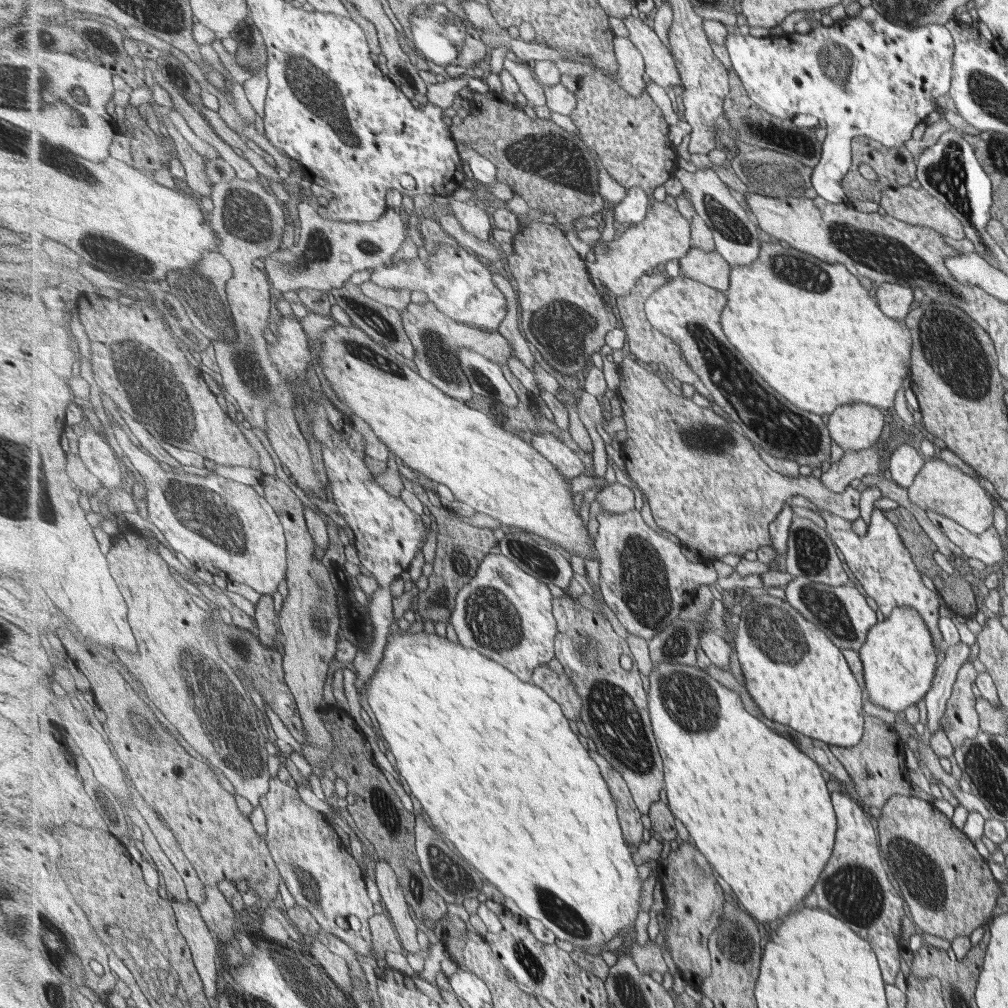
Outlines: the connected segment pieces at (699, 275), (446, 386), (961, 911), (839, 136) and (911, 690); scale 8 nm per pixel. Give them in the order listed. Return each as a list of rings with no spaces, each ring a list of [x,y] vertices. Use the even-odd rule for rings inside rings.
[[[694,246],[680,262],[685,276],[726,292],[732,286],[733,266],[718,250],[705,252]]]
[[[432,300],[424,304],[410,304],[406,310],[402,311],[402,316],[405,320],[405,328],[409,339],[413,341],[417,349],[417,356],[413,363],[415,369],[424,378],[430,379],[430,382],[433,382],[437,388],[459,401],[470,401],[476,393],[473,390],[470,378],[466,376],[466,372],[461,366],[457,354],[461,348],[476,350],[493,362],[501,363],[505,367],[508,367],[506,363],[514,354],[512,342],[504,334],[500,334],[498,331],[493,333],[482,332],[477,328],[457,322],[456,319],[444,313]]]
[[[894,794],[880,810],[882,816],[877,821],[882,858],[886,858],[890,877],[900,886],[902,898],[906,898],[906,904],[910,906],[913,923],[920,926],[924,933],[950,942],[958,935],[970,937],[973,930],[979,926],[987,928],[990,919],[994,919],[993,909],[1003,891],[998,880],[994,879],[992,872],[988,870],[989,864],[982,860],[982,856],[974,850],[972,842],[964,836],[965,832],[960,832],[956,826],[952,826],[952,822],[944,814],[940,818],[940,812],[934,805],[912,795]]]
[[[874,6],[862,7],[858,15],[854,17],[847,17],[846,19],[834,22],[832,25],[826,25],[824,28],[818,28],[809,30],[808,33],[801,33],[798,29],[795,33],[783,33],[777,32],[768,37],[756,37],[752,35],[742,35],[738,31],[733,30],[729,36],[729,40],[726,44],[729,50],[729,56],[733,62],[734,68],[740,74],[742,82],[746,86],[749,95],[754,100],[755,105],[761,106],[774,114],[774,116],[786,116],[796,117],[796,114],[802,114],[802,106],[804,110],[810,108],[814,110],[816,116],[822,116],[827,124],[828,136],[826,142],[824,142],[824,153],[822,153],[822,162],[815,167],[813,174],[813,186],[819,196],[827,198],[830,202],[834,203],[846,203],[850,202],[844,188],[842,188],[842,180],[846,178],[846,174],[850,172],[852,168],[852,140],[854,138],[874,139],[875,141],[881,142],[888,148],[894,148],[902,146],[905,142],[910,141],[912,138],[912,132],[916,128],[916,124],[922,122],[922,118],[926,118],[930,112],[936,112],[936,98],[938,96],[944,96],[950,88],[950,68],[953,68],[953,55],[956,49],[956,42],[954,42],[953,35],[950,34],[950,30],[945,25],[939,25],[936,23],[924,23],[917,27],[902,27],[888,22],[886,18],[882,18],[878,12],[874,9]]]
[[[914,607],[894,608],[885,620],[877,622],[861,650],[865,664],[866,694],[873,704],[887,708],[898,717],[902,716],[906,707],[918,704],[918,700],[922,700],[933,686],[938,664],[936,649],[925,618]]]

